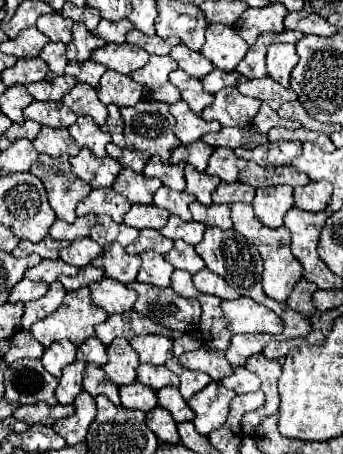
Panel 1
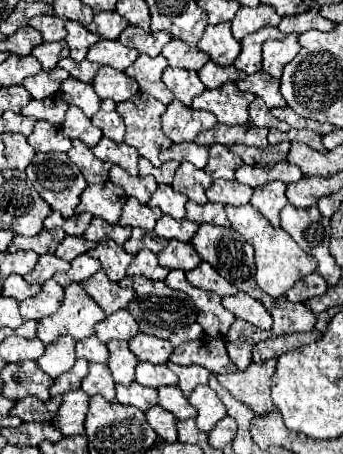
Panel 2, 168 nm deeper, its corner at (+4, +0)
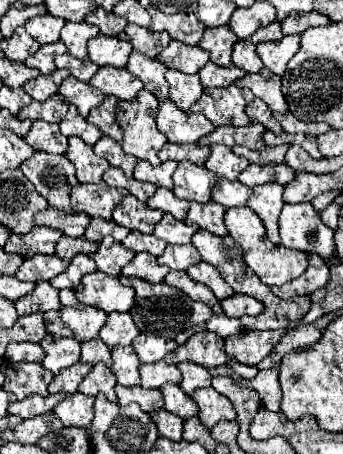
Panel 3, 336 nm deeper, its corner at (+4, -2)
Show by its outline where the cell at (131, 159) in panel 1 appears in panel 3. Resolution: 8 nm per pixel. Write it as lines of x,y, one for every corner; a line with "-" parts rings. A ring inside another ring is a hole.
102,136
102,138
96,142
94,152
96,152
98,156
106,158
112,166
120,168
128,178
134,174
134,166
136,166
136,162
138,162
138,158
128,156
128,154
122,150
122,146
120,146
118,142
114,142
114,140

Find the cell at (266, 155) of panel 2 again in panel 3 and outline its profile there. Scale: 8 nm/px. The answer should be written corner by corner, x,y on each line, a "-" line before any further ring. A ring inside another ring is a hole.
234,146
232,148
238,156
246,158
248,162
252,164
280,164
284,162
284,156
286,156
286,150
288,146
274,146
274,148
262,148
262,150
250,150
250,148
244,148
244,146

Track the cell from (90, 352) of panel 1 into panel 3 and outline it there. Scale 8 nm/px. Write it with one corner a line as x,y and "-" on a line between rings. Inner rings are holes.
100,338
86,340
86,342
82,342
82,356
80,356
80,360
88,362
88,364
104,362
106,366
110,366
110,350

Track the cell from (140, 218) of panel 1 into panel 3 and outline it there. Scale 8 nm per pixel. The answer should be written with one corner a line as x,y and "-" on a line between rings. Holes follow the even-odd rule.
132,194
114,208
114,222
120,226
126,226
128,230
136,230
142,234
152,234
154,226
160,222
163,212
161,210
152,210
140,200
136,200

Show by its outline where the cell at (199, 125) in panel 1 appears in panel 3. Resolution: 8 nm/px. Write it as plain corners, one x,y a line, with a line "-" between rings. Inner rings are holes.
162,100
156,126
166,134
172,144
194,144
202,136
208,136
214,130
214,124
202,114
188,114
174,106
172,100

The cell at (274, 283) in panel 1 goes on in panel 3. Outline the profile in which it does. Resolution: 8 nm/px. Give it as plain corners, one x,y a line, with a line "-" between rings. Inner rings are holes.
248,206
244,208
228,208
224,214
224,224
230,232
230,236
244,248
244,260
246,264
256,272
256,276
266,284
266,286
282,286
294,278
298,278
306,268
308,268
308,254
300,250
286,248
282,244
272,244
264,232
264,224
258,218
254,210

